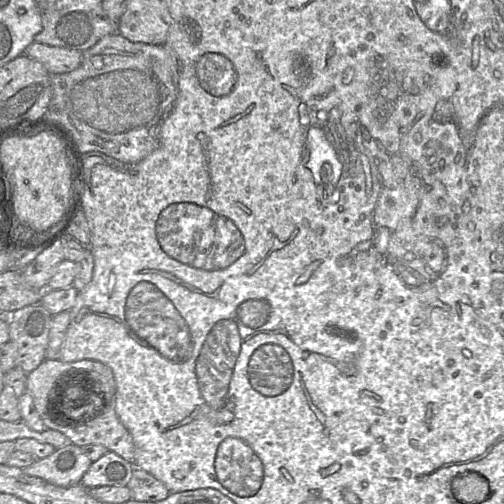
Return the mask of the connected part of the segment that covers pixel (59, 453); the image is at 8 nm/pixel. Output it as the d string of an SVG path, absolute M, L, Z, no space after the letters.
M70 444L56 449L48 457L37 459L28 467L23 468L23 471L49 484L70 487L81 483L91 463L81 447Z

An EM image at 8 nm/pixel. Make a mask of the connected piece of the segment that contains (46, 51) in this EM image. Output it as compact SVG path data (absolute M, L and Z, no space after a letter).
M32 42L24 53L42 63L50 74L71 72L82 62L82 52L78 50L37 42Z

